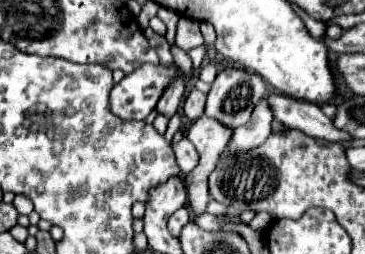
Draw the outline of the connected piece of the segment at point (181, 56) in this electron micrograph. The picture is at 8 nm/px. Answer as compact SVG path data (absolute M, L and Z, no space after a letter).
M172 44L172 56L174 56L174 62L190 76L192 74L192 60L190 60L190 56L182 48L178 48L176 44Z

